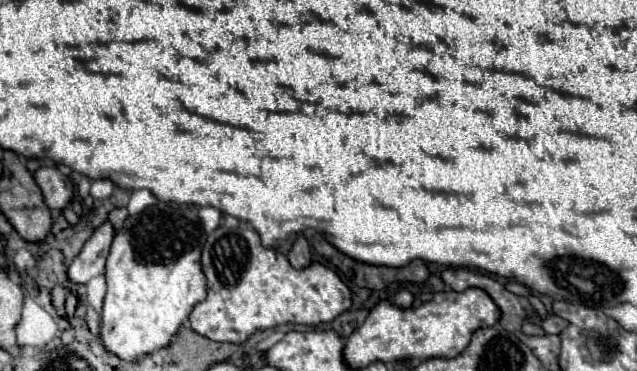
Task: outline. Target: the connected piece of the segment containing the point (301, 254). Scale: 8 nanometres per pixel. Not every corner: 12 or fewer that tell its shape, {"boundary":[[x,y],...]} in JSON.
{"boundary":[[298,235],[288,259],[294,269],[312,263],[310,245]]}

